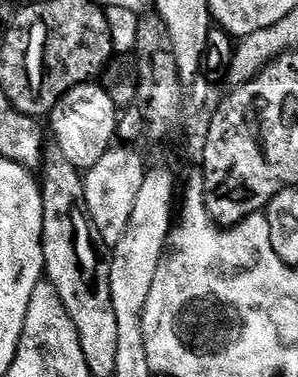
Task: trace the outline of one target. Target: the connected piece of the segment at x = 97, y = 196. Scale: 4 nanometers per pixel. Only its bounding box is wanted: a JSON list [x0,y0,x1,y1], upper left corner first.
[84,145,148,249]

